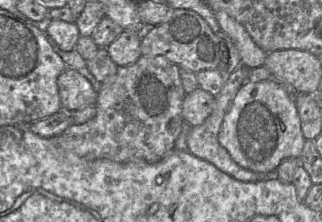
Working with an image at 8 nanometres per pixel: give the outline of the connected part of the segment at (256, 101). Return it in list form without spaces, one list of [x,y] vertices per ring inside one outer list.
[[[276,80],[246,81],[224,116],[218,141],[242,168],[263,174],[274,174],[286,158],[299,158],[306,138],[292,90]]]

